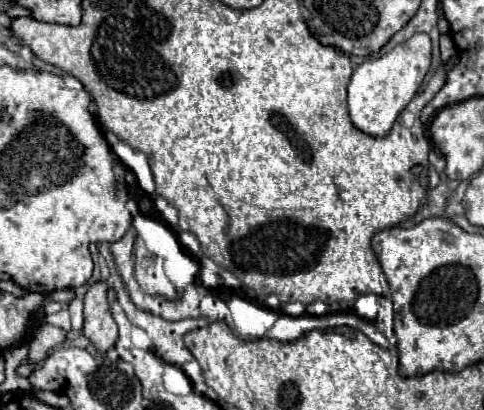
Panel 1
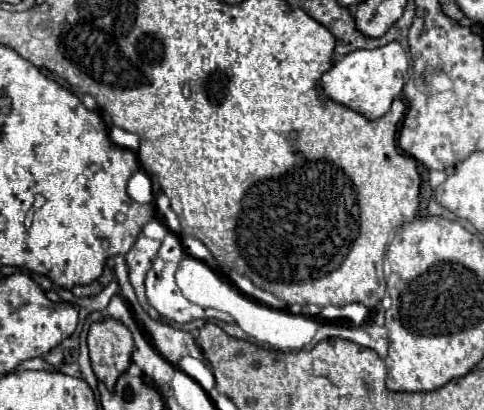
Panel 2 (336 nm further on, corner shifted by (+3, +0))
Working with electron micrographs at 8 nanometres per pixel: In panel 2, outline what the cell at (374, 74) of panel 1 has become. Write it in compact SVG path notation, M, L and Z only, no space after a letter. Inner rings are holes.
M392 41L372 51L358 49L344 55L334 63L334 67L328 73L324 73L322 87L324 93L336 103L350 107L352 111L364 115L368 121L376 121L390 111L394 97L402 93L402 87L408 81L408 67L410 61L404 47Z

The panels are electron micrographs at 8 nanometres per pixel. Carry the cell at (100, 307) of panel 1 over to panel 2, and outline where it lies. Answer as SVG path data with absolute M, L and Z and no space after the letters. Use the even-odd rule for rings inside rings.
M104 317L102 321L90 325L88 349L96 377L108 389L112 389L116 377L124 373L130 365L130 357L134 349L132 333L120 321L112 317Z

